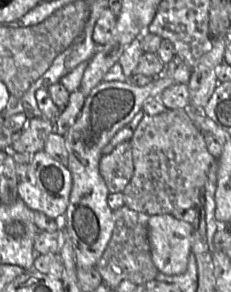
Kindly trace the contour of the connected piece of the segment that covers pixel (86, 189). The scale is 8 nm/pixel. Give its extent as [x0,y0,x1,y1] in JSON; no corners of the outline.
[61,75,176,268]

